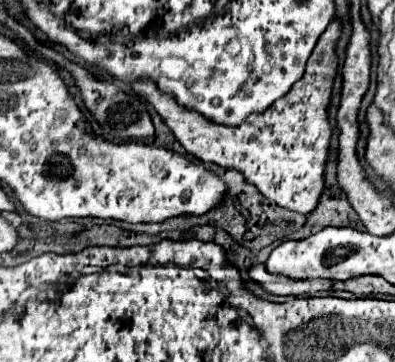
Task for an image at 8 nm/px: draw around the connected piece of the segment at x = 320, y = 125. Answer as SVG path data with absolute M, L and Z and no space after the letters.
M332 22L320 36L320 42L316 44L312 56L308 58L302 80L296 82L284 98L276 100L274 106L260 114L260 118L252 118L252 122L246 122L240 128L216 126L214 122L200 118L200 114L180 110L180 106L176 106L172 98L156 94L156 86L148 86L148 82L140 82L140 86L132 88L138 94L144 94L144 98L156 108L164 124L174 132L176 140L188 154L196 156L202 162L234 168L242 172L244 178L252 182L270 202L276 202L278 206L300 214L308 214L316 208L324 188L324 160L332 132L326 120L326 108L330 104L330 90L338 68L334 54L338 36L340 24Z

